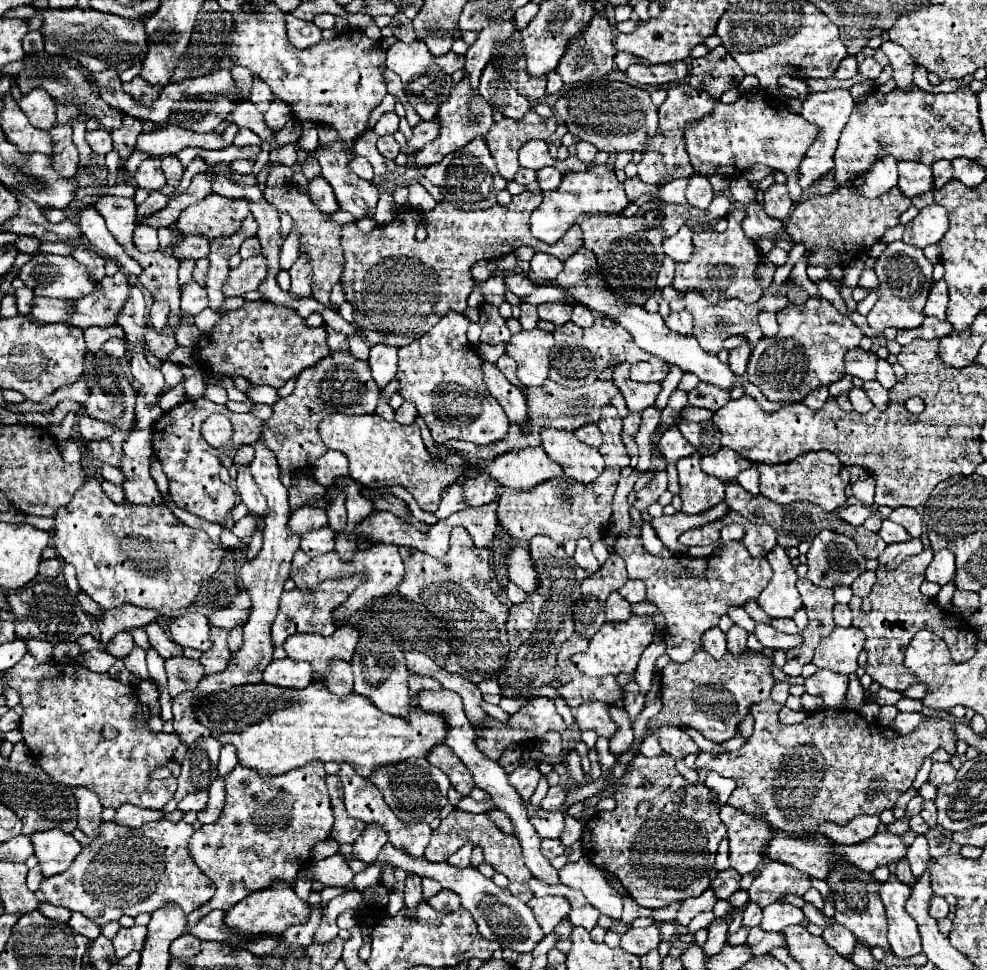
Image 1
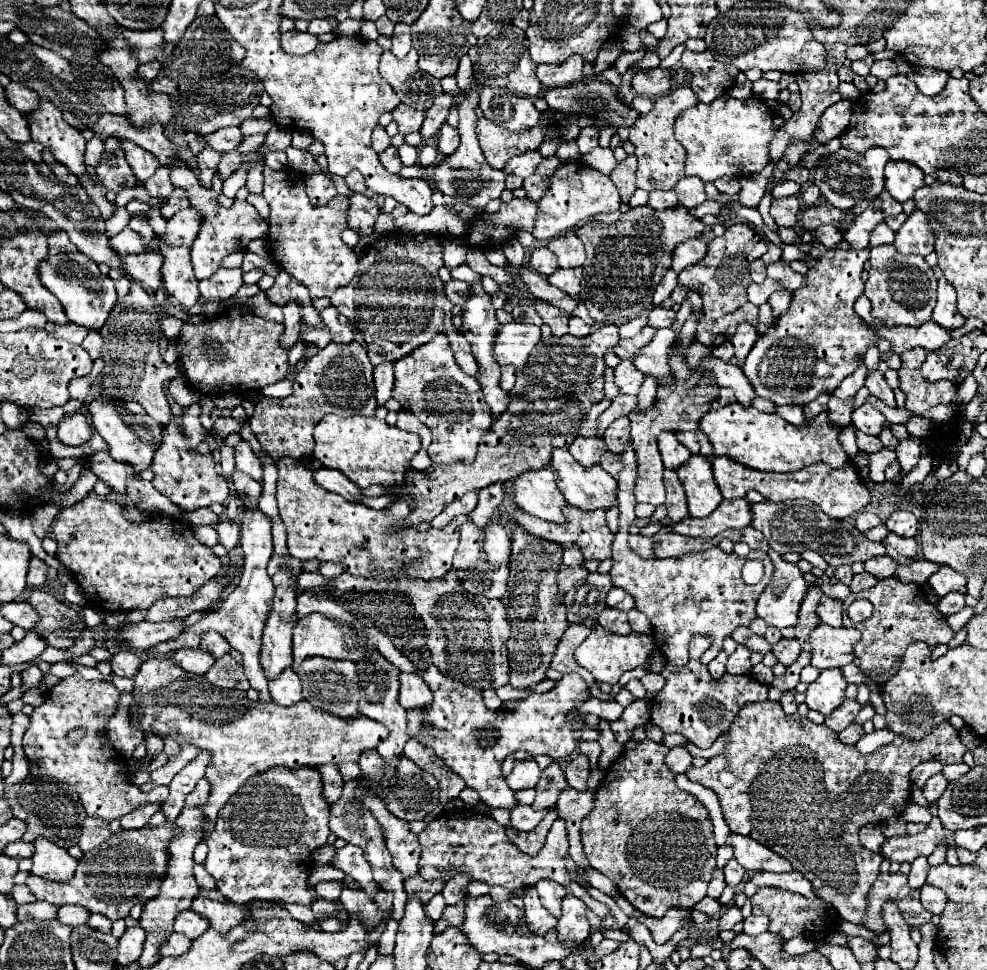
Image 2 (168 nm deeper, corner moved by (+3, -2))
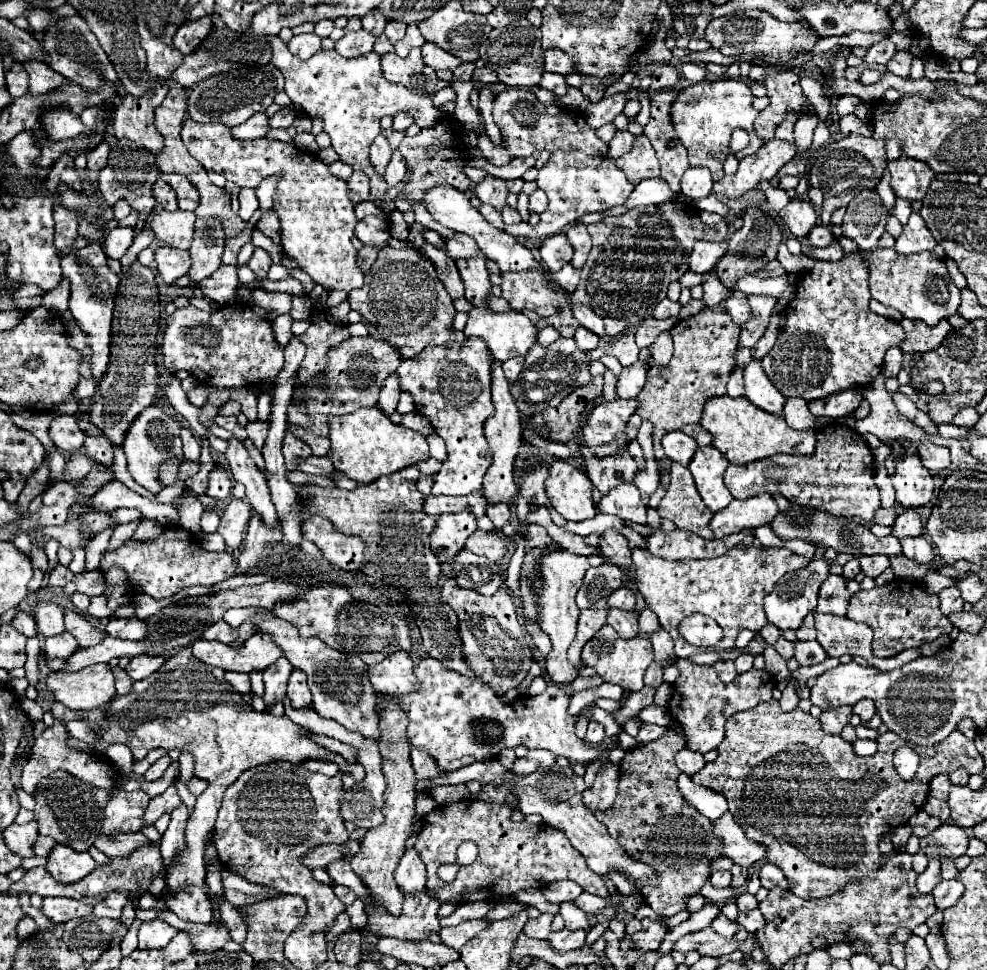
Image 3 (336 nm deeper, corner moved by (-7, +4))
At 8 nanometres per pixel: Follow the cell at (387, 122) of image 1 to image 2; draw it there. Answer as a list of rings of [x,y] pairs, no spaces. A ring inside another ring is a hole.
[[[377,126],[377,128],[373,130],[373,136],[371,136],[371,146],[373,146],[373,150],[375,150],[377,154],[381,154],[389,144],[391,144],[391,142],[389,142],[389,136],[387,136],[385,128]]]

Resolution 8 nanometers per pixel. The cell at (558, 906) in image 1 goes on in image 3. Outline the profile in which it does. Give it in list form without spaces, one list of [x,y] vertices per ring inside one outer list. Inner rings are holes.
[[[541,914],[539,918],[533,918],[525,924],[523,932],[529,938],[541,938],[547,940],[549,932],[551,932],[551,922],[553,922],[553,914]]]

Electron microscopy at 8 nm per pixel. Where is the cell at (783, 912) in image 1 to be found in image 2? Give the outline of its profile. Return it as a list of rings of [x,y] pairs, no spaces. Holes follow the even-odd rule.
[[[747,916],[745,920],[743,920],[743,932],[745,934],[753,934],[753,936],[757,936],[757,934],[761,934],[761,932],[767,932],[767,928],[769,928],[769,918],[767,916]]]

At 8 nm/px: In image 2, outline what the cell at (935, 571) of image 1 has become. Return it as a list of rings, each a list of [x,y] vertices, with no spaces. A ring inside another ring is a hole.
[[[939,566],[939,570],[929,578],[929,586],[937,592],[937,596],[945,596],[949,592],[967,594],[967,578],[945,566]]]

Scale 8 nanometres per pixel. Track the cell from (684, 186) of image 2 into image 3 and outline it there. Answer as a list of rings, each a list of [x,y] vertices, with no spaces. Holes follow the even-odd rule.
[[[689,168],[681,178],[681,192],[693,200],[709,196],[711,186],[713,186],[713,178],[707,168]]]

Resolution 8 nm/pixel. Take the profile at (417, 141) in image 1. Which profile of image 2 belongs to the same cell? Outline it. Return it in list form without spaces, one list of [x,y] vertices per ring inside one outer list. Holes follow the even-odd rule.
[[[443,92],[441,96],[435,98],[431,108],[425,112],[425,124],[420,130],[420,135],[424,141],[435,137],[438,130],[447,121],[454,97],[452,93]]]

